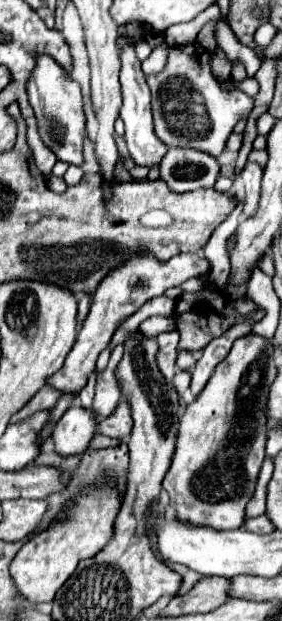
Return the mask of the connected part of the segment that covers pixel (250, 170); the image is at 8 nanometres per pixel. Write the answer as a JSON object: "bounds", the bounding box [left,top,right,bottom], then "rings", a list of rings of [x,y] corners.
{"bounds":[241,164,263,218],"rings":[[[247,164],[241,172],[245,182],[245,208],[243,216],[253,218],[257,214],[257,198],[259,198],[259,186],[261,186],[261,174],[263,170],[257,164]]]}

